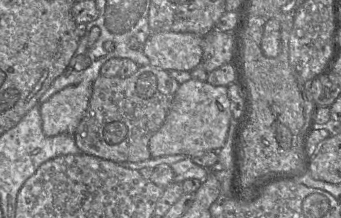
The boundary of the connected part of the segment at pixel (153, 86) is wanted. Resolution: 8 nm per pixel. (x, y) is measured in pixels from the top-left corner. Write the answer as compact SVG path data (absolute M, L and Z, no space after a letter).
M151 65L140 66L126 78L100 75L93 82L88 109L74 133L77 147L84 154L115 163L151 159L149 141L164 123L179 85L168 71Z

